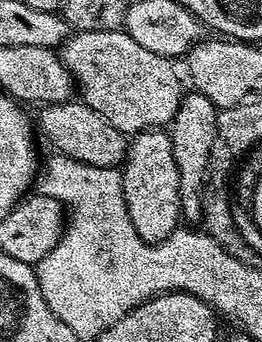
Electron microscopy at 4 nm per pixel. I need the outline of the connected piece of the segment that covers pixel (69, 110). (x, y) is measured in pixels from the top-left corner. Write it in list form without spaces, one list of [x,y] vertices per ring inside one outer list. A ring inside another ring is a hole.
[[[69,100],[59,102],[53,106],[45,105],[38,118],[38,130],[48,137],[51,148],[57,154],[65,154],[67,158],[78,160],[84,166],[94,168],[116,168],[125,161],[129,139],[106,116],[94,112],[83,100]]]

